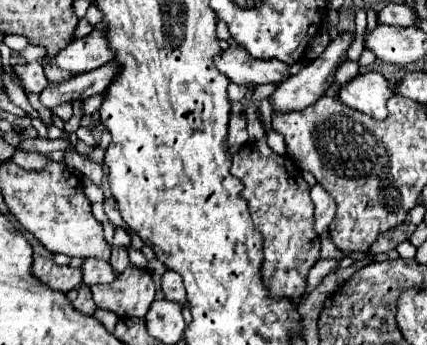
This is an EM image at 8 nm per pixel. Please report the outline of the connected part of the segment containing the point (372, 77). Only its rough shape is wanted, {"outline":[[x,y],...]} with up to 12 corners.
{"outline":[[377,71],[339,87],[339,101],[383,121],[393,95]]}

